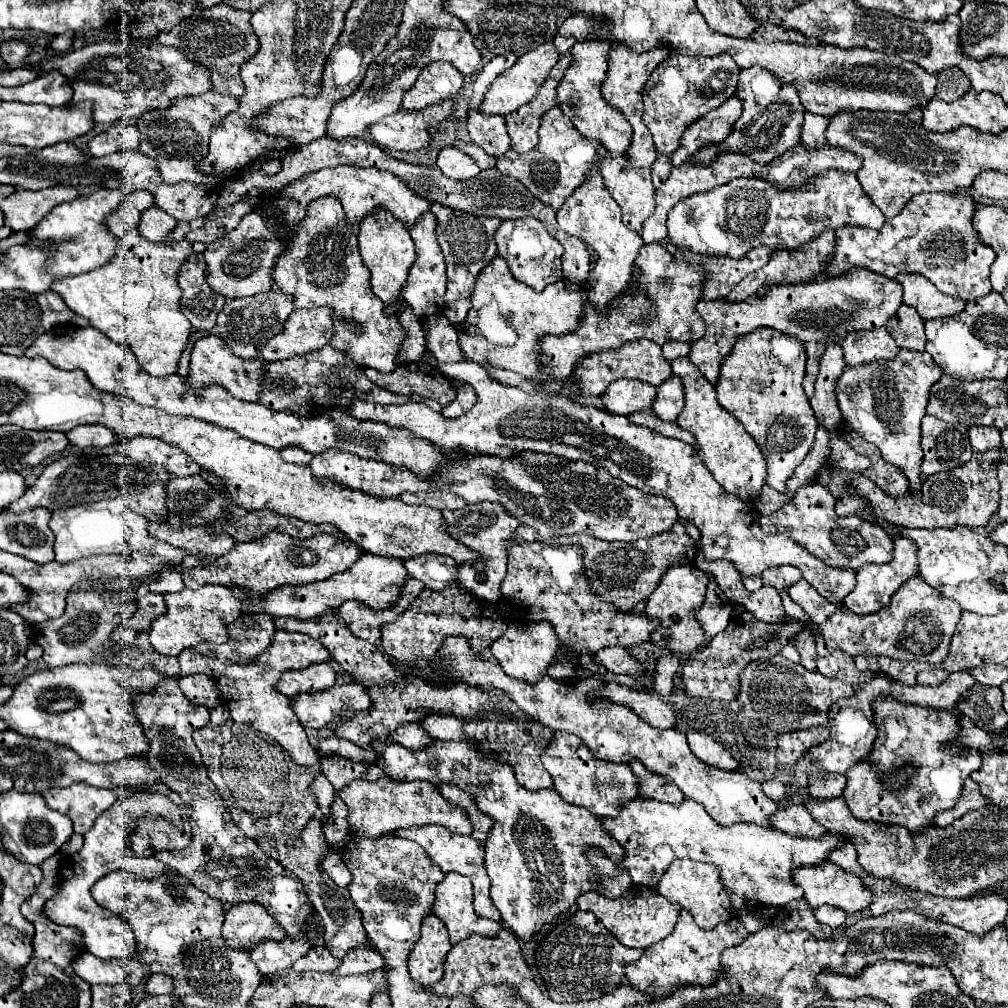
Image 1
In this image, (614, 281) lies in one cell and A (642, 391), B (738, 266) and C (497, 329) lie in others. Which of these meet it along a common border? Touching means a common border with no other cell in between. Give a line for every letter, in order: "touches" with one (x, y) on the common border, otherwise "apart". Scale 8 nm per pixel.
A: apart
B: apart
C: touches (585, 291)

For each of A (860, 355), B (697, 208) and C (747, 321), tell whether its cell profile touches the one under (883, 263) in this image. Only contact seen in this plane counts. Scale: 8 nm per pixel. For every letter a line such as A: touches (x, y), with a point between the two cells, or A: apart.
A: apart
B: touches (863, 226)
C: touches (862, 269)

